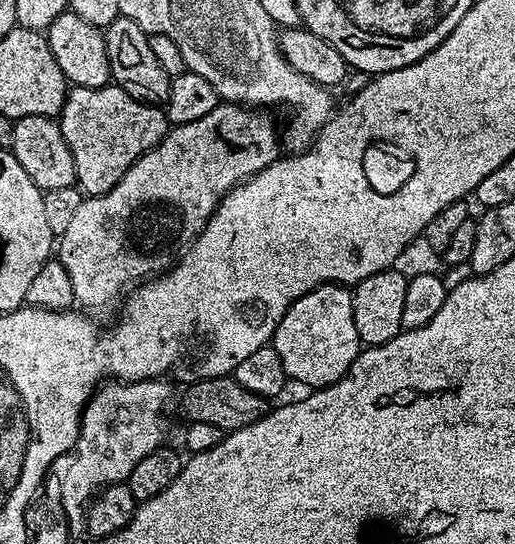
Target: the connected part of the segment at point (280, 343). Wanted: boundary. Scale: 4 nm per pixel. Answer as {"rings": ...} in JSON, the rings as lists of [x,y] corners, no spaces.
{"rings":[[[322,284],[309,294],[297,298],[285,310],[273,337],[273,346],[285,374],[308,389],[328,388],[342,380],[358,358],[361,345],[357,325],[353,322],[352,289],[341,284]]]}

